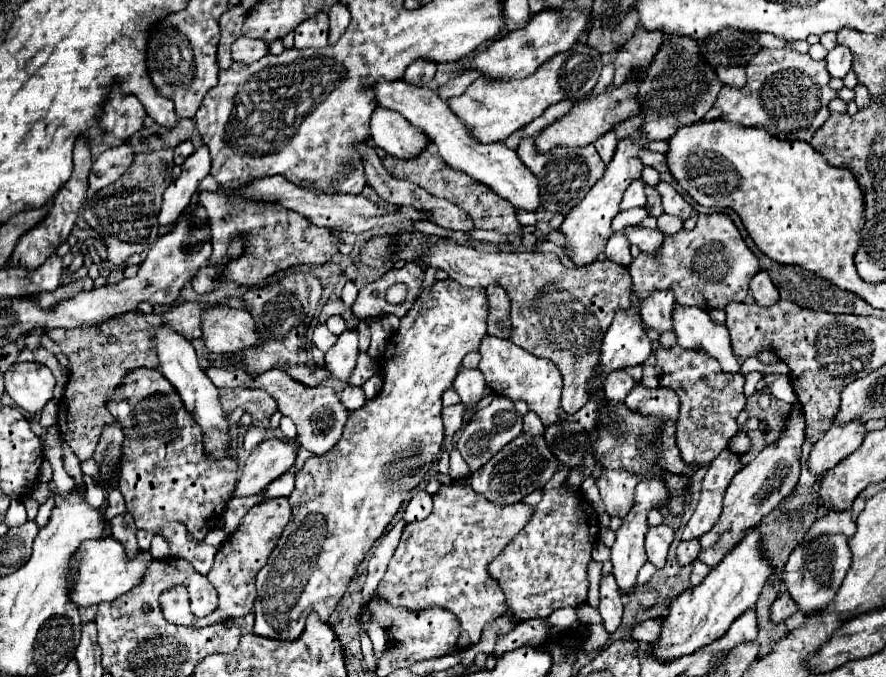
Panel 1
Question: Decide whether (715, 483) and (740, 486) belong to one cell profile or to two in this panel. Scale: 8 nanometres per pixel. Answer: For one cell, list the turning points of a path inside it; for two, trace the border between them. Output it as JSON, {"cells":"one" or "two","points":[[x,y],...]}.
{"cells":"two","points":[[699,540],[719,520],[722,513],[722,500],[725,491],[731,479],[742,469],[742,466]]}

